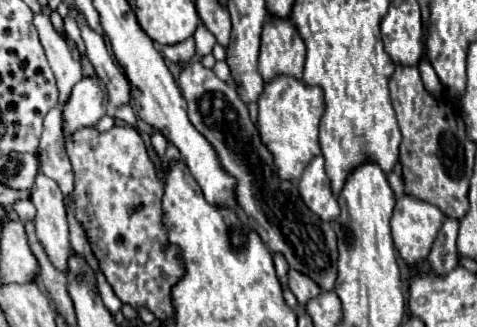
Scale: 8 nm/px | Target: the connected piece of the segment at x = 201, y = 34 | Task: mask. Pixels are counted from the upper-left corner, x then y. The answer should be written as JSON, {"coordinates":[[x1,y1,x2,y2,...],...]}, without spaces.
{"coordinates":[[202,22,198,24,198,28,194,32,194,40,196,40,196,54,200,58,206,56,206,54,210,54,212,48,214,48,214,44,216,44,216,38,208,32,208,28]]}

